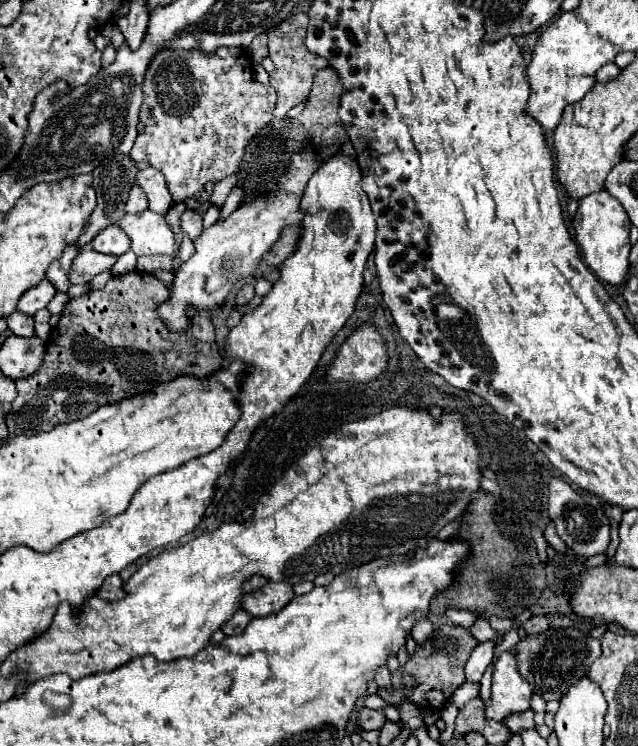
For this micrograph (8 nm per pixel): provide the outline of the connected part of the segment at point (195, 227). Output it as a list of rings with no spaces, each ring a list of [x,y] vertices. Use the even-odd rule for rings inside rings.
[[[186,210],[182,214],[182,222],[180,222],[182,230],[188,234],[188,238],[198,238],[202,234],[202,214],[198,214],[196,210]]]

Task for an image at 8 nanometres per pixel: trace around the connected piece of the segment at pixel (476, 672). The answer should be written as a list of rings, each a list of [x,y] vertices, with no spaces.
[[[496,640],[482,642],[474,648],[474,652],[466,664],[466,680],[468,682],[480,682],[482,674],[486,672],[486,668],[490,666],[490,662],[494,658],[494,648],[496,648]]]

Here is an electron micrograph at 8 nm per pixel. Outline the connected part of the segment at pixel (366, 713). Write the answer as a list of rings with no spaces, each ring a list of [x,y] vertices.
[[[362,708],[356,716],[356,722],[360,728],[364,730],[380,730],[384,720],[384,714],[380,710],[370,710],[370,708]]]

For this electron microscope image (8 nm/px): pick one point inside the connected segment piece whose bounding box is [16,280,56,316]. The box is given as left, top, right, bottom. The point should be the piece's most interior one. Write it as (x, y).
(38, 297)

